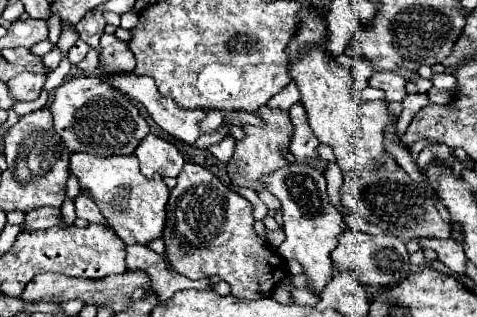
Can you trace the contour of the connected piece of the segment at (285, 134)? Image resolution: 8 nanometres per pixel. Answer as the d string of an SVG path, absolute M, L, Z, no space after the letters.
M264 105L262 109L256 109L254 115L262 119L262 125L244 125L242 127L246 137L236 141L236 151L228 163L228 177L238 187L250 187L254 191L264 191L260 177L266 173L272 173L274 169L288 165L288 161L282 157L282 151L288 149L288 145L290 145L292 125L288 119L288 111L270 109L268 105Z

